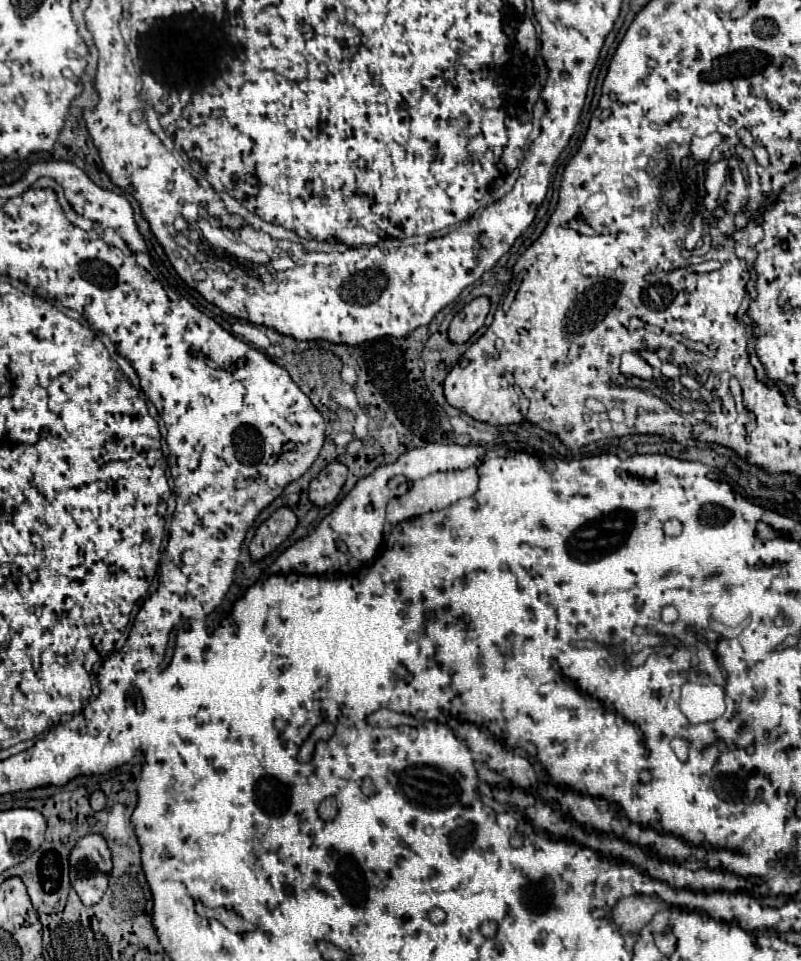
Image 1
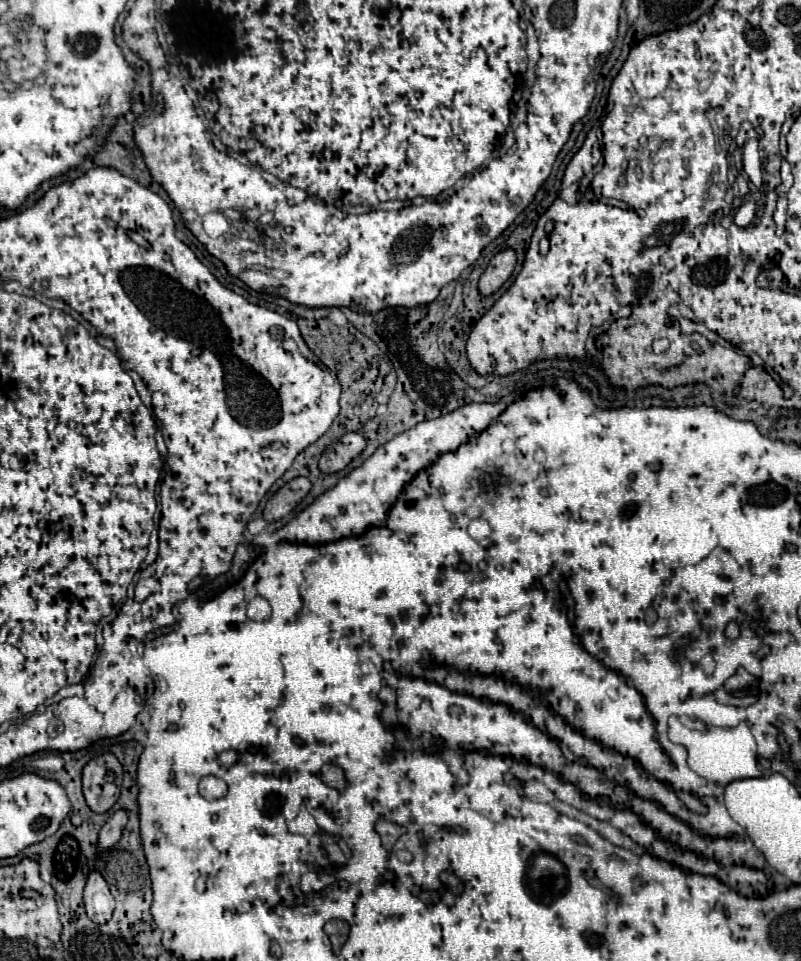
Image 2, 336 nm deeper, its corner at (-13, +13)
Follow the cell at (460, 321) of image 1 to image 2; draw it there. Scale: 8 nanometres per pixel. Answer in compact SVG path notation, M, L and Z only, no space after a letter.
M504 250L504 252L496 254L490 260L490 264L484 270L484 274L480 276L480 282L478 282L480 294L482 296L494 294L510 278L510 274L514 272L514 266L516 266L516 254L514 254L514 250Z

